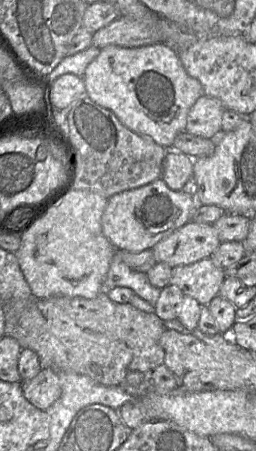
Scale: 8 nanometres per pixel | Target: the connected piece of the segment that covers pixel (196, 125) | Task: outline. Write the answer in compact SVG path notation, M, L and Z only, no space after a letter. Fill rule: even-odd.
M202 95L188 112L185 131L198 137L217 139L223 132L224 110L219 99Z

